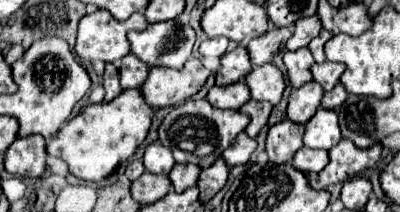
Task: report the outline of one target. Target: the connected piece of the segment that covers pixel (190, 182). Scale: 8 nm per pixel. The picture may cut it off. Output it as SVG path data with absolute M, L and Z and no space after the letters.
M175 164L169 178L175 192L185 192L187 188L197 184L199 174L201 174L201 168L197 164Z

